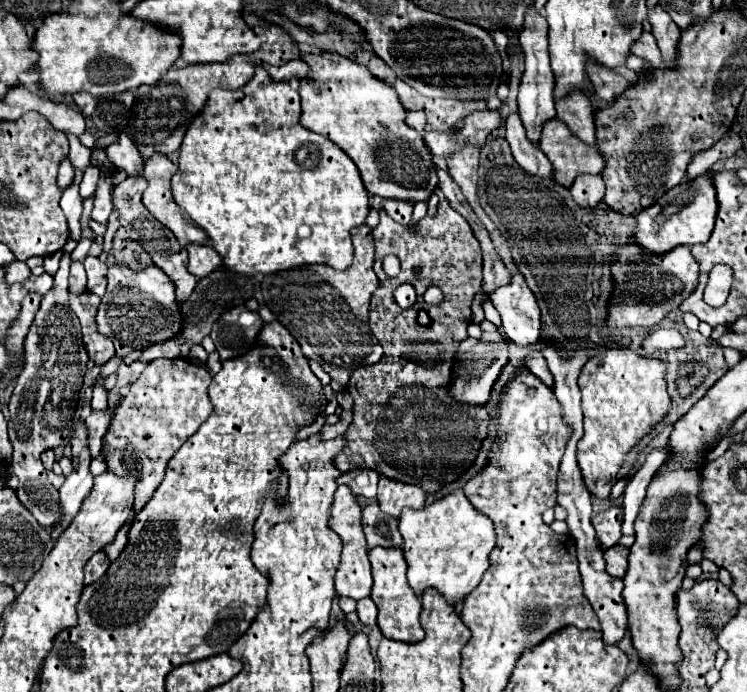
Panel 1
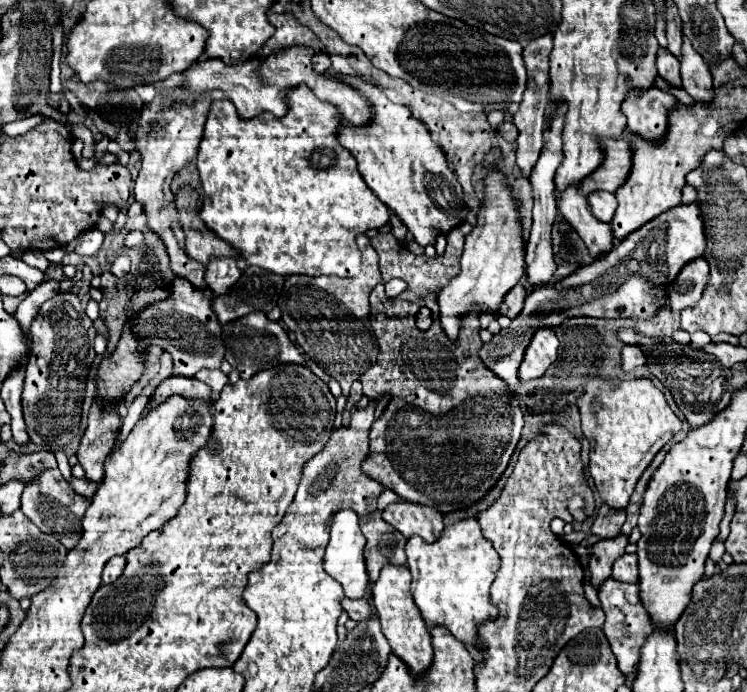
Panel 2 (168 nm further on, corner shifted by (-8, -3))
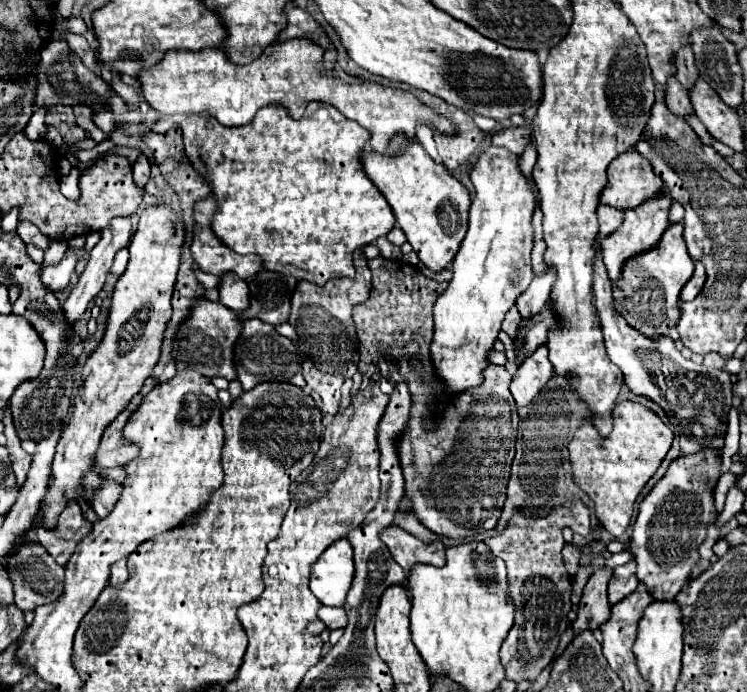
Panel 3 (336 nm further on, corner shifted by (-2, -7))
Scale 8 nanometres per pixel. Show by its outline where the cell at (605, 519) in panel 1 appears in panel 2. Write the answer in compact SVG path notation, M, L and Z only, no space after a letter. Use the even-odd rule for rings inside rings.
M621 533L617 537L601 539L599 543L591 545L593 555L589 561L589 569L591 569L593 587L599 587L599 583L611 575L611 565L615 559L619 559L625 553L627 543L629 543L629 537Z

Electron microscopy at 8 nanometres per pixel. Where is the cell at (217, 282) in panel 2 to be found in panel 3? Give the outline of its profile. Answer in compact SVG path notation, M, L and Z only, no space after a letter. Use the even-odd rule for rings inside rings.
M229 273L221 275L219 301L225 307L229 307L237 313L245 311L249 307L249 287L247 287L247 283L243 279L239 279L237 275L229 275Z

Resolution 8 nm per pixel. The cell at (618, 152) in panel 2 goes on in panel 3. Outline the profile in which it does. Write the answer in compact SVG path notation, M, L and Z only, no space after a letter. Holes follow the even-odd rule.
M635 149L613 159L607 175L609 183L601 193L601 203L621 211L627 207L639 207L645 199L653 199L653 195L665 191L665 185L655 175L651 163Z

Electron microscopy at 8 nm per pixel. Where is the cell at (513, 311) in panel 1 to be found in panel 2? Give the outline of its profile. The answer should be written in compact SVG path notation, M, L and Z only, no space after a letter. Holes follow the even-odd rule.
M553 329L535 331L535 335L531 337L531 343L527 345L523 363L519 367L521 381L541 377L545 369L557 359L557 347L559 347L559 341Z

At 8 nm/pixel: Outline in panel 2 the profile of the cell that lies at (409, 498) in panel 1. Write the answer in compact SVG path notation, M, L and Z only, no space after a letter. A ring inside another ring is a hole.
M399 499L399 503L387 505L387 509L383 511L383 519L391 523L397 531L401 531L405 537L411 537L413 533L417 533L427 543L435 541L443 531L441 513L435 507L411 503L405 499Z

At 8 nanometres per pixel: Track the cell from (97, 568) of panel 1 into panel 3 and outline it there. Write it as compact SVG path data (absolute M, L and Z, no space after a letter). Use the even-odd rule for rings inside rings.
M121 559L117 561L113 567L111 567L111 579L109 579L109 585L117 587L121 583L125 583L129 579L129 571L127 571L127 559Z

